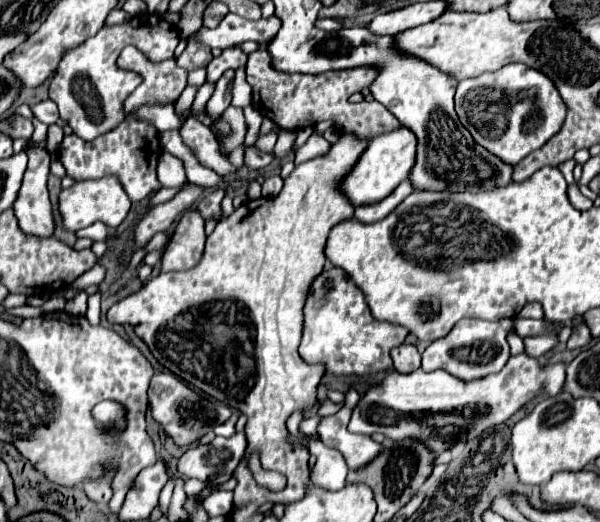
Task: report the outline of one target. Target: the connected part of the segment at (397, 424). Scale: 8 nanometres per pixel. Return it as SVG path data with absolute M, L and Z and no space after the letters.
M526 353L512 355L500 373L472 379L470 383L446 371L424 373L418 369L408 375L392 371L360 399L348 431L362 435L384 433L392 441L418 439L426 443L432 453L442 453L456 441L478 441L486 429L504 423L540 393L556 396L561 392L565 378L566 363L540 365L540 359Z

